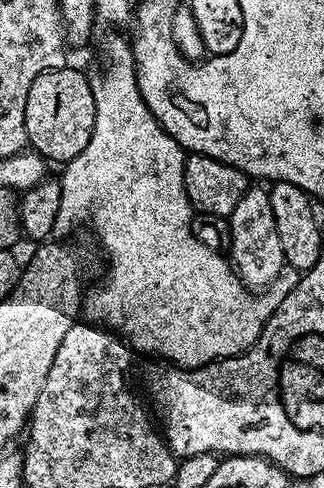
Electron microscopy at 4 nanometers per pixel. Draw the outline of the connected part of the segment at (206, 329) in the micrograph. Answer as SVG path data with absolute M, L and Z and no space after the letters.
M112 31L109 32L112 33L109 35L108 38L105 39L104 42L100 45L100 61L102 64L104 64L104 70L101 71L101 73L91 74L90 80L92 83L92 90L94 91L94 111L96 114L94 115L94 131L92 132L92 138L90 139L90 143L86 143L85 149L82 150L82 155L78 155L74 158L74 160L67 162L63 166L64 169L64 177L61 176L59 178L60 183L60 190L62 191L62 204L60 207L58 207L58 220L54 222L54 234L57 238L60 239L68 239L68 236L71 235L72 232L75 231L76 228L79 227L79 225L84 225L89 221L90 224L92 224L92 229L94 232L96 232L96 237L98 240L100 240L100 245L102 248L104 248L104 253L106 256L108 256L108 278L105 279L104 282L101 283L100 286L97 287L96 290L89 292L87 296L84 298L84 308L82 310L82 317L85 322L101 326L106 329L111 329L113 333L119 335L133 350L139 351L141 349L144 353L157 353L157 358L163 359L165 362L171 363L177 367L183 367L186 369L198 369L201 365L205 364L206 359L209 362L214 362L221 360L226 357L238 357L240 356L242 350L246 350L253 345L256 340L258 339L258 335L260 334L260 326L262 324L262 313L260 317L260 301L258 298L259 296L253 295L243 284L240 282L240 276L236 273L235 269L232 267L231 260L221 250L219 249L211 249L210 247L206 247L203 245L203 243L198 243L198 239L196 236L192 233L192 218L194 216L194 210L192 207L192 204L190 203L190 199L186 195L186 183L184 182L184 159L186 156L186 151L184 148L181 147L180 144L177 143L177 141L170 136L166 132L165 129L162 128L162 126L158 123L158 119L154 119L154 115L150 111L150 107L146 107L146 103L142 99L142 95L138 91L138 79L136 78L136 60L134 59L132 55L132 47L129 41L129 38L126 36L119 37L119 32Z

